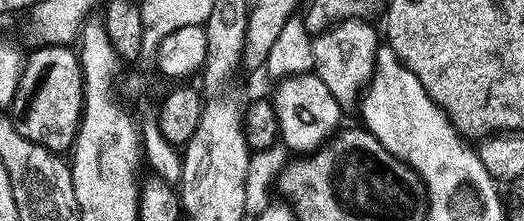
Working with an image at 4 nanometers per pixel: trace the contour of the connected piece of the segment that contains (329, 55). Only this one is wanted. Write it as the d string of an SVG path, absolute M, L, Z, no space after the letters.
M349 18L332 25L322 31L313 40L314 71L320 79L331 89L338 103L343 108L349 108L358 101L360 92L366 87L373 75L377 49L380 45L379 32L364 19Z

